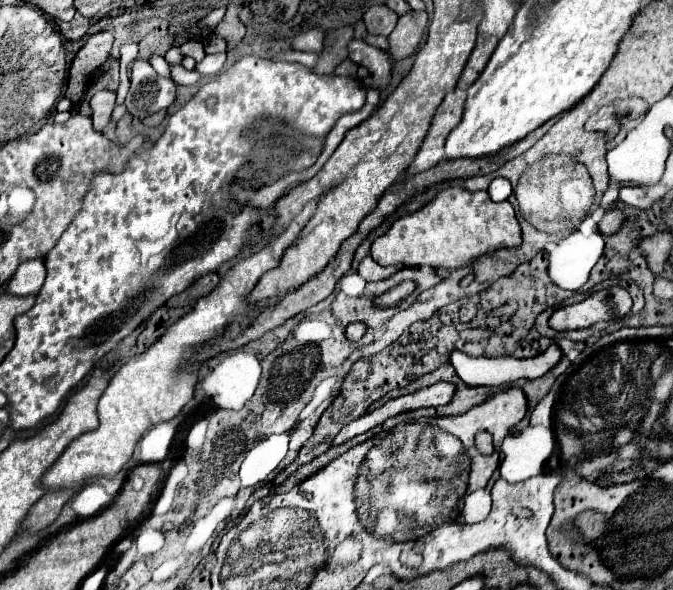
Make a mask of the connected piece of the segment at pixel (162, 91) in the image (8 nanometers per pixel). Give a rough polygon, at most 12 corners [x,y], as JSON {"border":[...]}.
{"border":[[136,60],[126,108],[136,120],[168,108],[176,84]]}

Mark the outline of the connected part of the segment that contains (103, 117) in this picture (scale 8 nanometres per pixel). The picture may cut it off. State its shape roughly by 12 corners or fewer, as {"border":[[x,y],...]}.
{"border":[[100,90],[92,96],[94,130],[102,132],[114,110],[116,94]]}

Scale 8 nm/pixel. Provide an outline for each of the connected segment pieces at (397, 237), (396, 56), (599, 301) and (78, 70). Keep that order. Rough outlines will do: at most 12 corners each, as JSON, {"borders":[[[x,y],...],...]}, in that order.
{"borders":[[[442,190],[374,240],[380,266],[470,266],[518,248],[508,200]],[[426,12],[398,18],[386,50],[394,64],[414,52]],[[610,288],[556,310],[558,332],[624,318],[632,298]],[[96,32],[72,60],[66,98],[78,102],[108,60],[114,36]]]}

